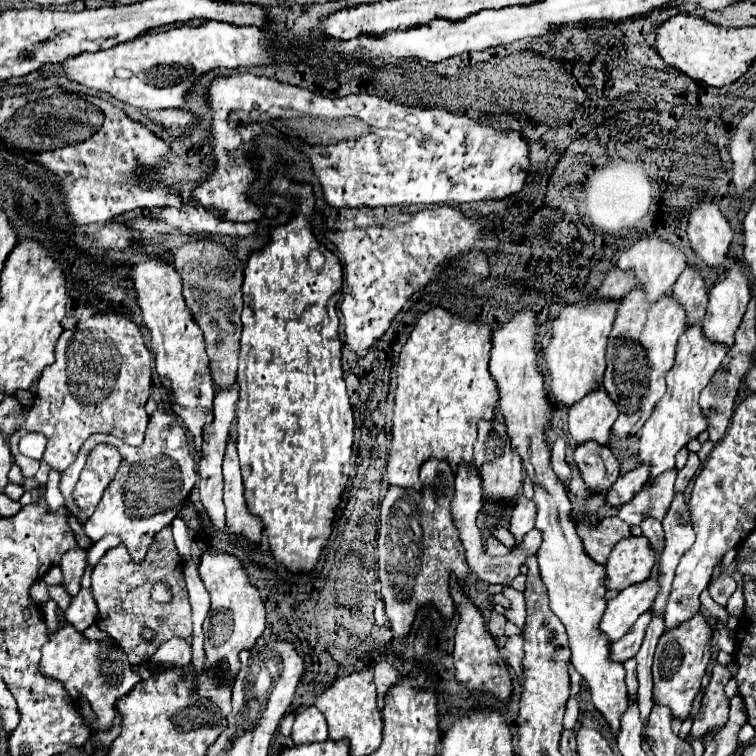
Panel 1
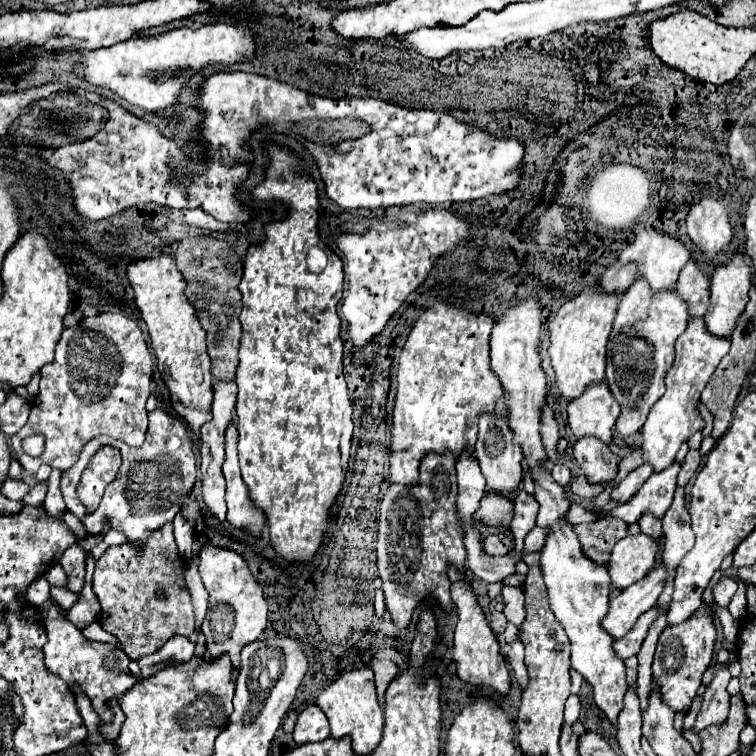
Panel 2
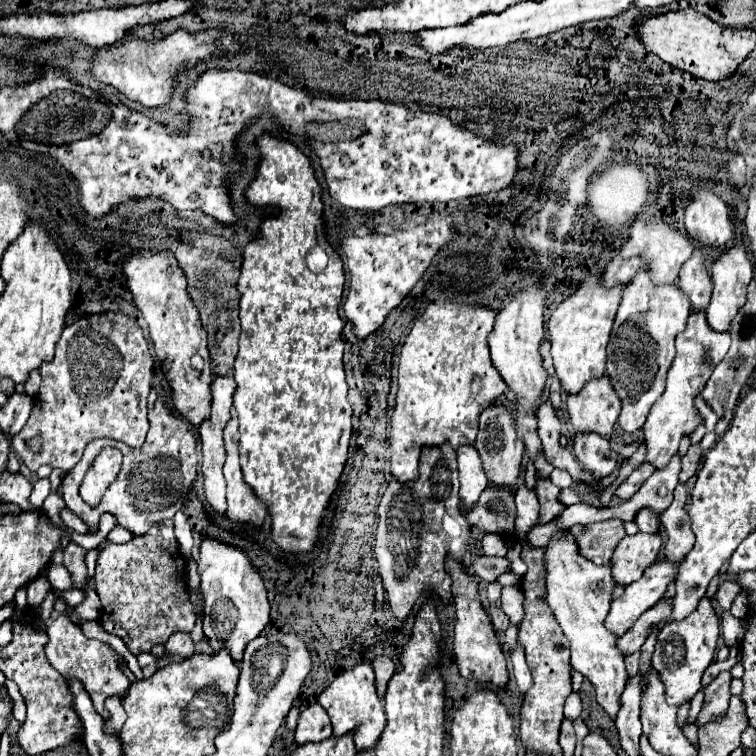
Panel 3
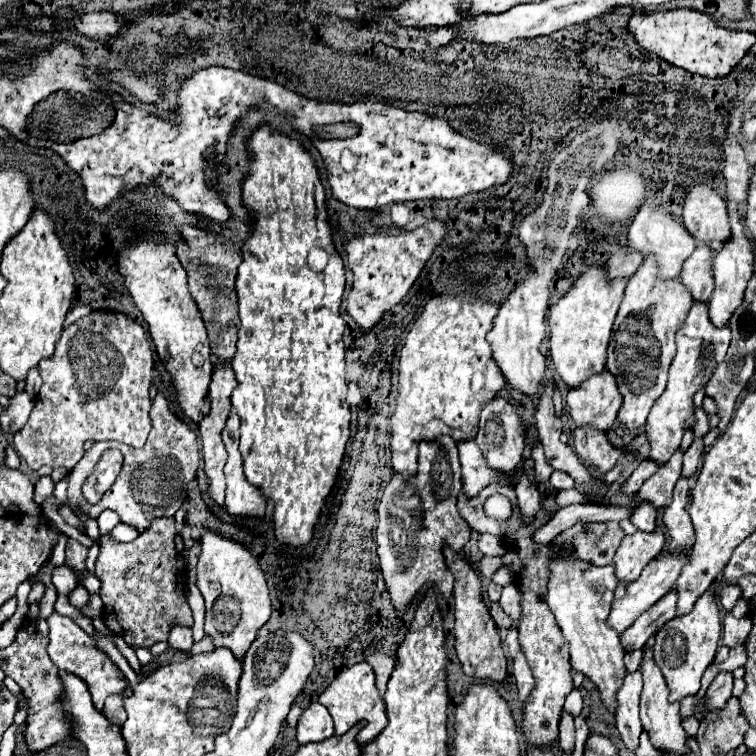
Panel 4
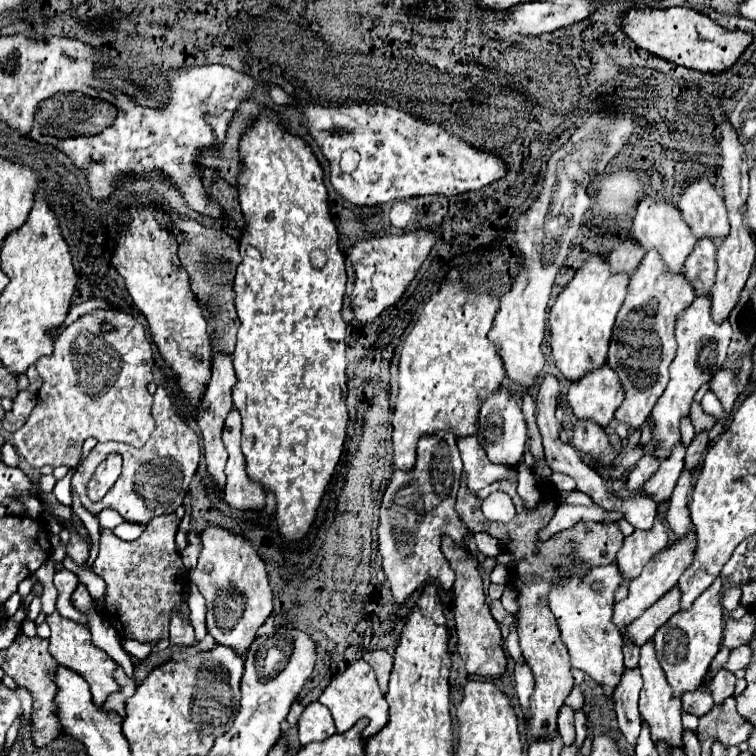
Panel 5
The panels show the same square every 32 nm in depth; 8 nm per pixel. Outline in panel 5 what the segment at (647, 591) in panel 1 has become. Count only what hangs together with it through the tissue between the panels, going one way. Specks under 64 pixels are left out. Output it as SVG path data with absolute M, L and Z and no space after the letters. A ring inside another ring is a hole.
M692 528L692 540L684 540L684 544L676 544L676 548L664 548L660 550L642 570L642 574L630 582L628 596L614 604L614 624L618 628L634 622L646 608L650 608L658 598L662 598L672 586L676 586L676 580L680 574L684 574L684 568L692 564L692 552L696 552L696 530Z

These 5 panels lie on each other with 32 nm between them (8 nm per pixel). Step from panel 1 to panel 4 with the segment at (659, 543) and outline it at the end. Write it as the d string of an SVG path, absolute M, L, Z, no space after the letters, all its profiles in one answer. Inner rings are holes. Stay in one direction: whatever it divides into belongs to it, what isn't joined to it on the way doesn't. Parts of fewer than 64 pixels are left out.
M646 500L634 504L630 508L630 522L644 532L652 532L656 526L656 508L652 508L652 504L648 504Z

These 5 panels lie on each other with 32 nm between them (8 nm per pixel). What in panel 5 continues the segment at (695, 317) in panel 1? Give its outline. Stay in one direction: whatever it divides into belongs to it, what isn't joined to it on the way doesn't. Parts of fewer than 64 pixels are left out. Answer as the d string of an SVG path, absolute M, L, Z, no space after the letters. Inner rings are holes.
M708 236L696 242L696 248L684 262L684 274L694 284L696 294L710 294L716 278L716 244Z

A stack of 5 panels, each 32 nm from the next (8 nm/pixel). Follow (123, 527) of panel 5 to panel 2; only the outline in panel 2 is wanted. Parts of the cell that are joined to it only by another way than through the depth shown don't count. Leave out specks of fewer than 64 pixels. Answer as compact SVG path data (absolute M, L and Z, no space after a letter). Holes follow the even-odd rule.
M108 532L106 536L104 536L104 540L92 550L92 554L94 554L94 558L100 558L100 554L108 548L108 546L112 546L112 544L124 544L124 542L128 542L128 538L124 538L124 534L122 532Z

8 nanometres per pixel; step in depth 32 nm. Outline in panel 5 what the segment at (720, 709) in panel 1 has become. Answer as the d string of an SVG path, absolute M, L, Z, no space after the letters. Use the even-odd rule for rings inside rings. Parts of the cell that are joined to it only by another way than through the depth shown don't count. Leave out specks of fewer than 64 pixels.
M720 670L714 680L710 682L710 690L714 696L714 702L720 704L724 698L734 694L734 686L736 686L736 676L730 670Z

